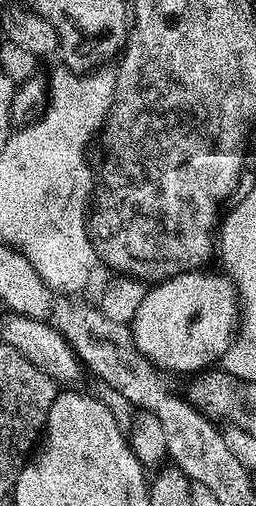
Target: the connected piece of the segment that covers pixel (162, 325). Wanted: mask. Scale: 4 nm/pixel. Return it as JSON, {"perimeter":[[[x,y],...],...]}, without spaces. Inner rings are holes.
{"perimeter":[[[210,272],[181,273],[167,281],[151,284],[144,299],[140,299],[140,307],[136,307],[136,315],[130,320],[130,334],[134,337],[134,346],[153,365],[167,374],[195,374],[221,362],[222,356],[228,351],[236,332],[236,322],[239,320],[238,295],[229,276],[221,273],[221,277],[218,273]]]}

